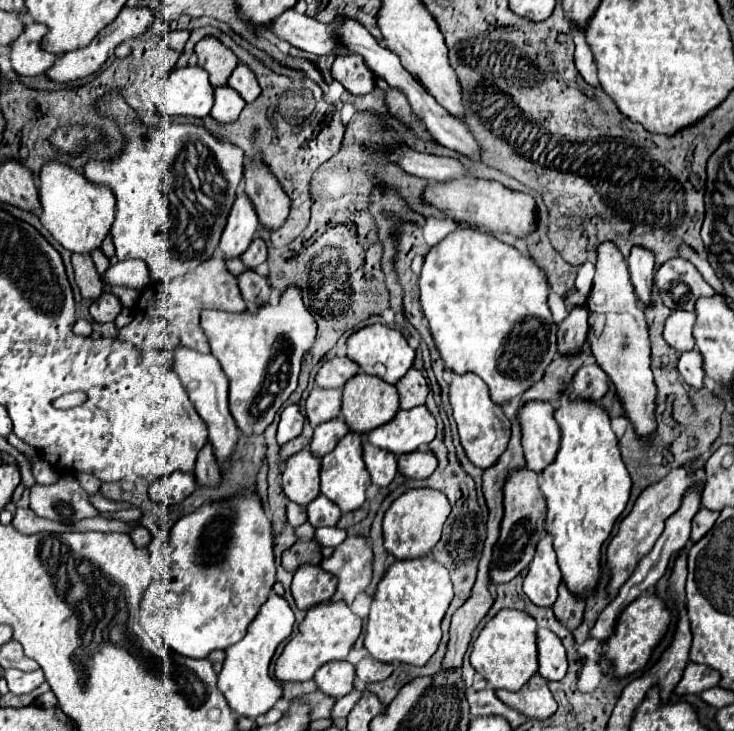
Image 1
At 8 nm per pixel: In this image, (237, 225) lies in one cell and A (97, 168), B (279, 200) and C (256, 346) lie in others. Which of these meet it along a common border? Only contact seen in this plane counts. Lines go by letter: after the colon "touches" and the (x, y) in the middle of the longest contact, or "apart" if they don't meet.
A: touches (227, 219)
B: touches (252, 205)
C: apart

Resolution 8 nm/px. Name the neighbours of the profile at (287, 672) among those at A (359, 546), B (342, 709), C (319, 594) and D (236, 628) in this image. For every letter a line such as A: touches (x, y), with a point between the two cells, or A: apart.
A: touches (342, 601)
B: apart
C: touches (318, 603)
D: apart

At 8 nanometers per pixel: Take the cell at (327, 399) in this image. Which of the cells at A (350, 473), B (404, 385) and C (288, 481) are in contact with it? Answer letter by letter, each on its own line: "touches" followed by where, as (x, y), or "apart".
A: apart
B: apart
C: apart

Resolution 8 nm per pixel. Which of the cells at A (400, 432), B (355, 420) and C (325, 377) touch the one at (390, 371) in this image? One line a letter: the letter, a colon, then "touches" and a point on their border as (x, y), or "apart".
A: apart
B: touches (378, 377)
C: touches (353, 361)

